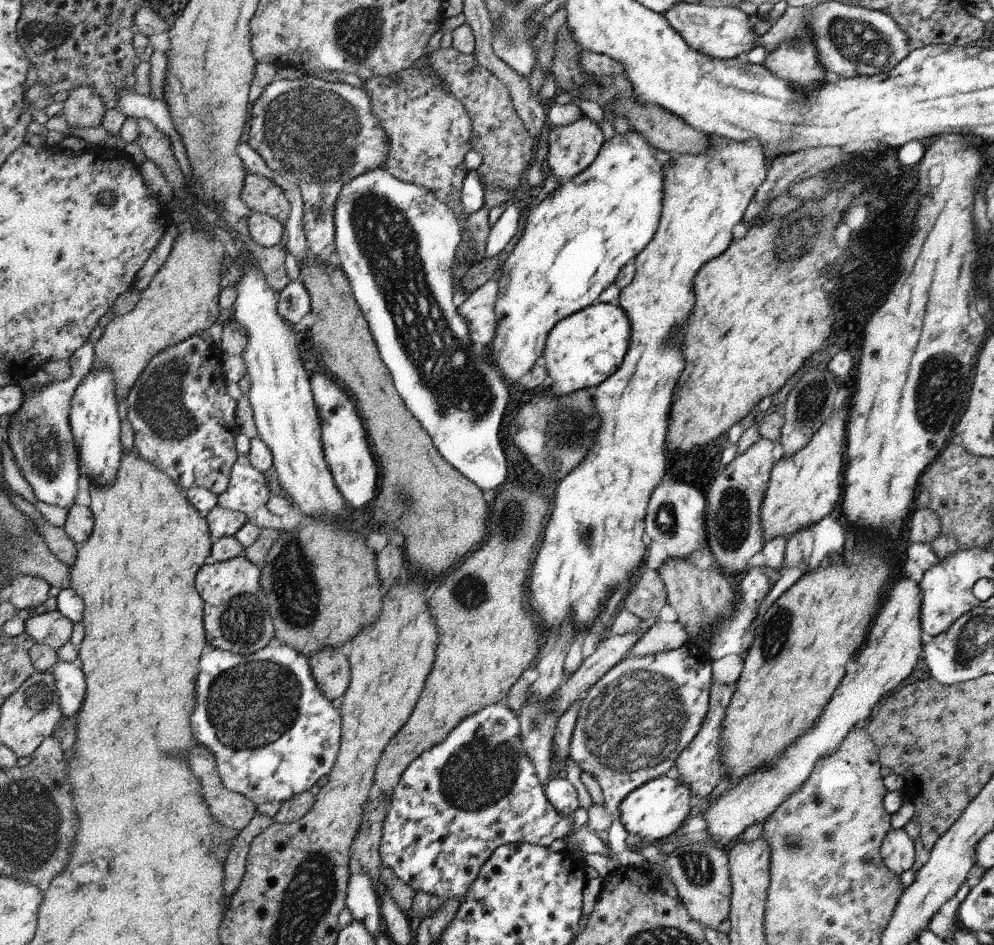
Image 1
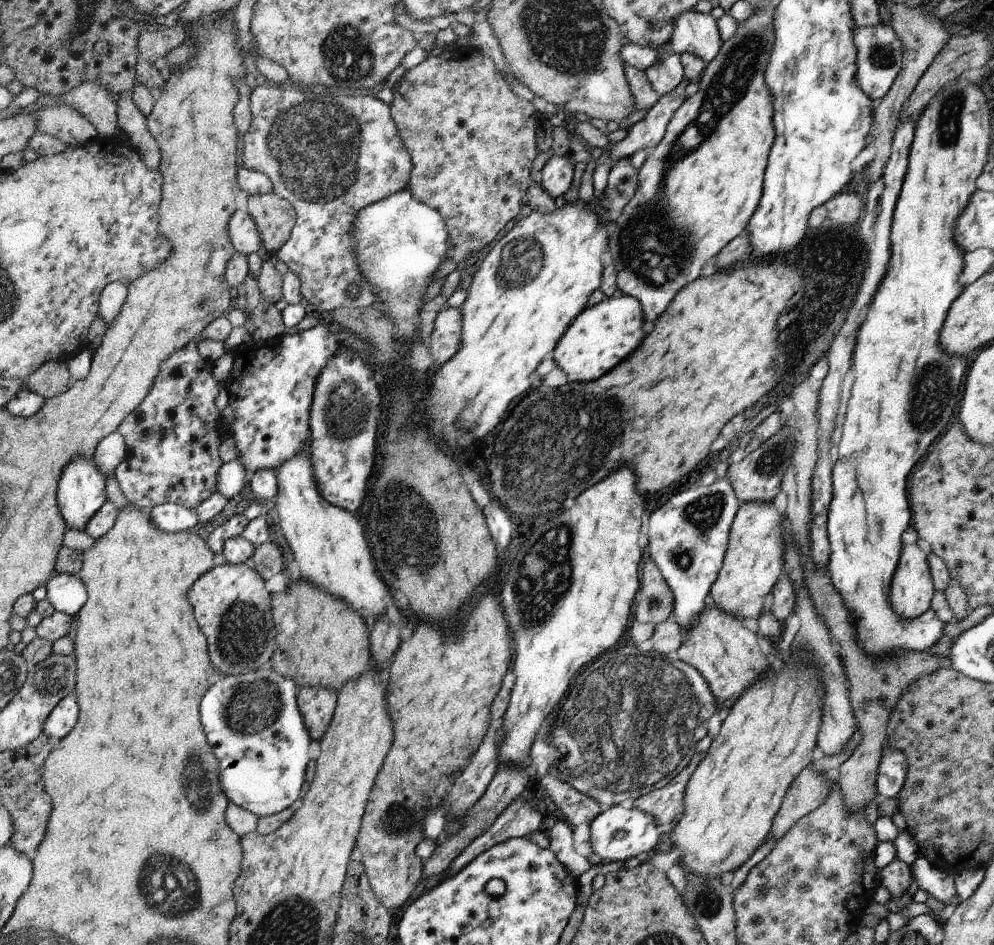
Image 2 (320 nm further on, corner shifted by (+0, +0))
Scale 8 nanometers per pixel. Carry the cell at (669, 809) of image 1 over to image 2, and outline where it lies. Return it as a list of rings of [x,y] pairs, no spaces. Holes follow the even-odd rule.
[[[626,798],[619,805],[614,805],[610,809],[601,812],[590,823],[590,848],[592,848],[592,862],[603,864],[609,862],[623,863],[636,856],[650,852],[658,841],[663,829],[656,824],[655,818],[651,814],[646,814],[634,807],[634,798]]]

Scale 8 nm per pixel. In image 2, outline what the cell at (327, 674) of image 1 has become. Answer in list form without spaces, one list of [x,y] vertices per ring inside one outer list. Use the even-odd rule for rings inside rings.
[[[302,687],[298,693],[298,705],[307,729],[310,731],[311,739],[313,741],[322,740],[323,734],[327,732],[334,718],[338,706],[338,694],[322,687]]]

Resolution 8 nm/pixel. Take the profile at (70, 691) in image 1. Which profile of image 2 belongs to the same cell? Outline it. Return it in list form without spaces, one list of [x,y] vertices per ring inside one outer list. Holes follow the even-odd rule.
[[[72,694],[72,698],[66,697],[48,717],[44,732],[53,740],[60,742],[76,728],[78,720],[80,720],[78,694]]]

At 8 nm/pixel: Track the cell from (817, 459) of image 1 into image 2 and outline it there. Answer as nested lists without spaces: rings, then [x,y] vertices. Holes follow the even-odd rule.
[[[772,501],[740,505],[735,524],[732,525],[731,541],[728,542],[724,566],[711,588],[709,603],[712,606],[737,619],[755,622],[760,618],[760,614],[764,612],[766,596],[784,574],[784,520],[786,516],[776,510]]]

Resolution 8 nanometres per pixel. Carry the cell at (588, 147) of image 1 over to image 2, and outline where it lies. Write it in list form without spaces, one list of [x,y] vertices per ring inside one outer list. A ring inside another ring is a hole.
[[[567,154],[552,156],[540,172],[541,187],[556,200],[568,192],[574,180],[574,165]]]

